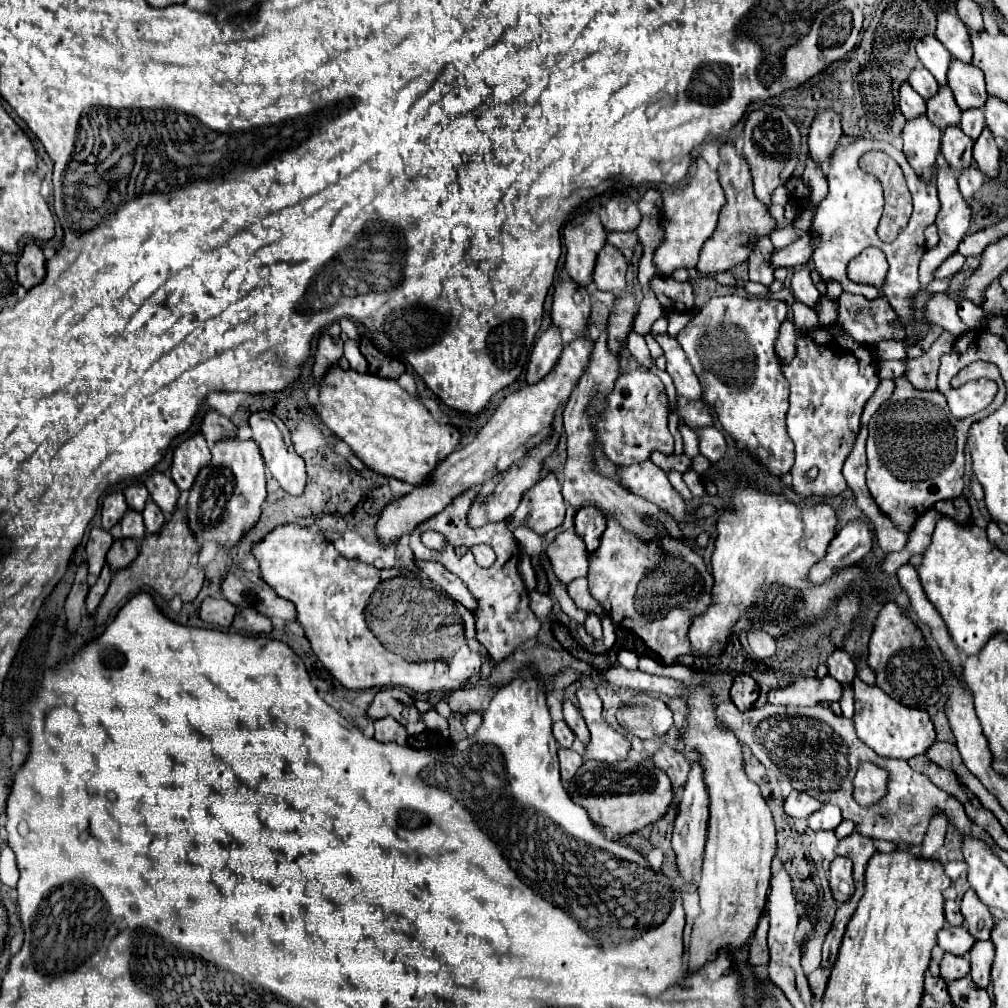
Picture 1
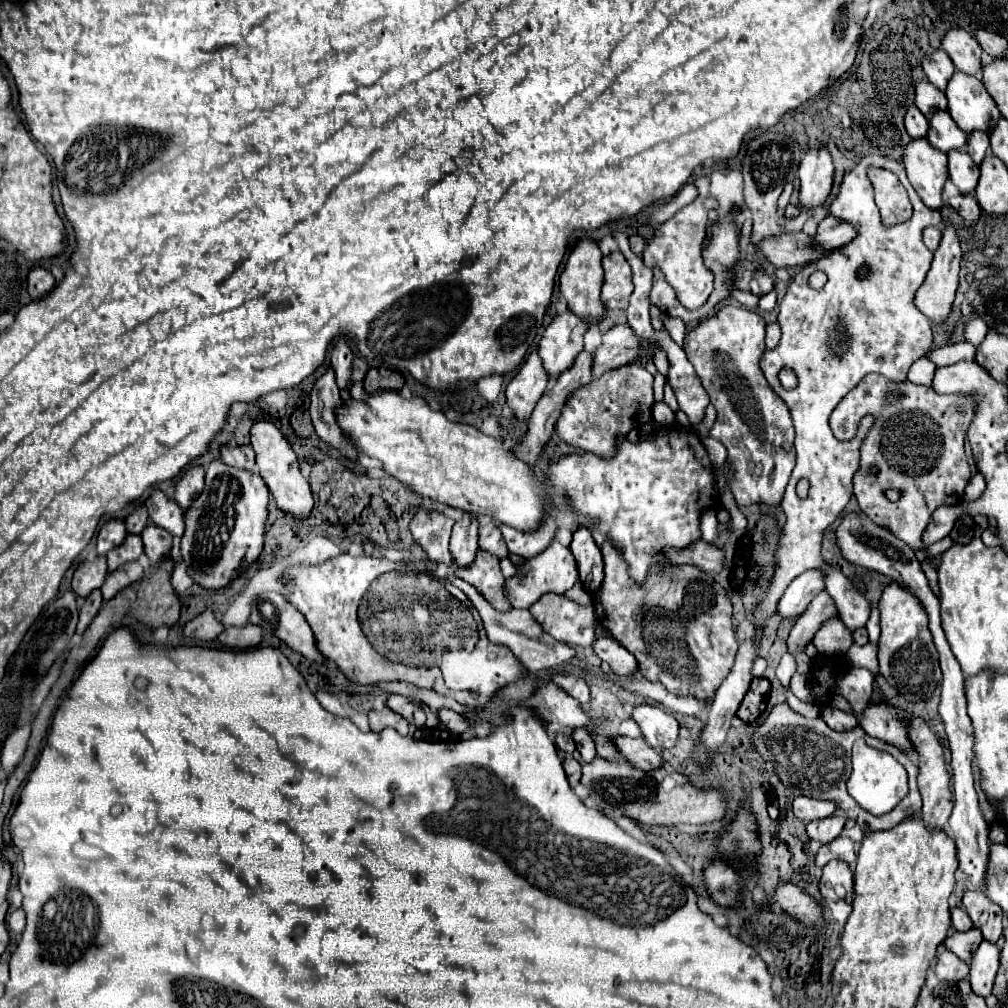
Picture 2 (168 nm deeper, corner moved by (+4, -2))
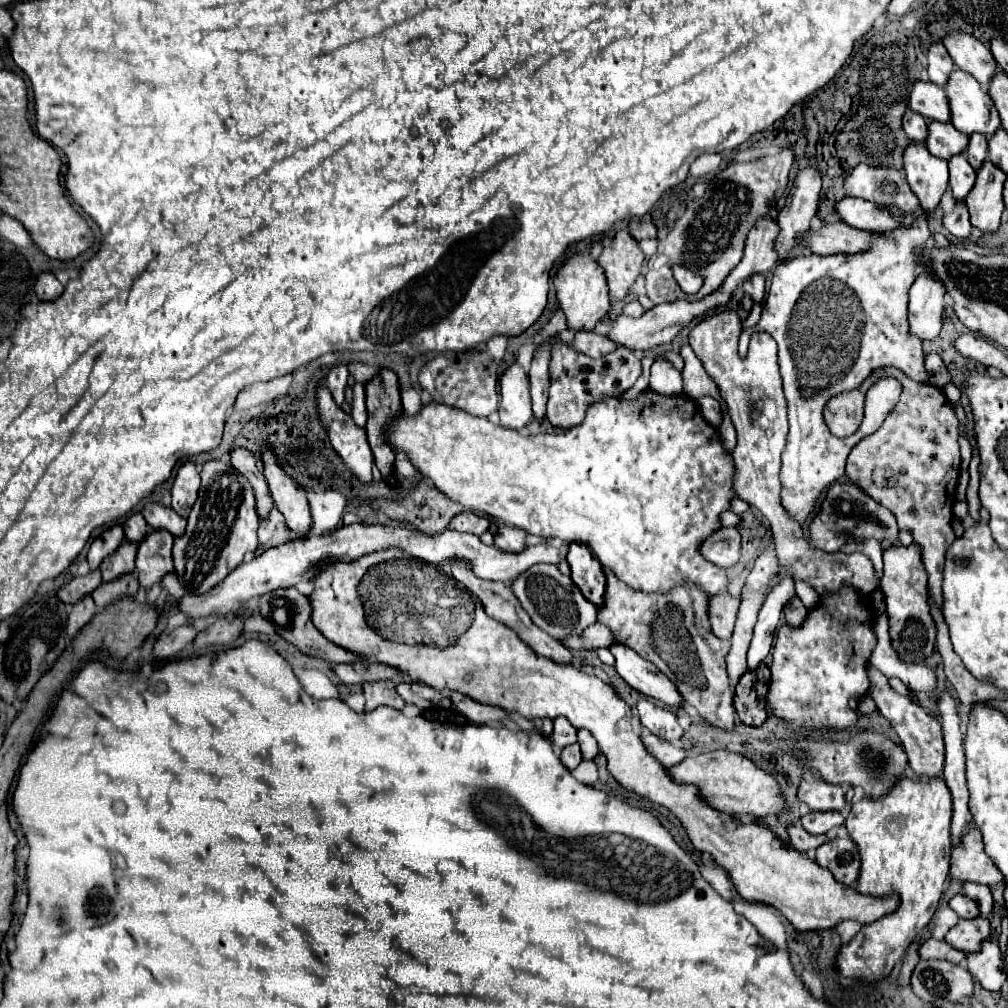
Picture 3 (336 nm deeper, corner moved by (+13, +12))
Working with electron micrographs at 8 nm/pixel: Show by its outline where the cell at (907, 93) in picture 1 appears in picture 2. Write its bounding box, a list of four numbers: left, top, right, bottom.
[904,105,928,139]

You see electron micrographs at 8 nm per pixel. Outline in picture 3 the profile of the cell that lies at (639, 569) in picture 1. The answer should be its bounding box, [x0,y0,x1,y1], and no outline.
[597,573,737,731]

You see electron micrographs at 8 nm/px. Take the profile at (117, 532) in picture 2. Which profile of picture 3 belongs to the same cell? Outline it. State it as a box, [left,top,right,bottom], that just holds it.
[87,525,125,569]

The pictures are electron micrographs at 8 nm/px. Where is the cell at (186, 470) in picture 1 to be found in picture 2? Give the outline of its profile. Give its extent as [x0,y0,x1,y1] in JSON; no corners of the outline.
[174,465,204,511]

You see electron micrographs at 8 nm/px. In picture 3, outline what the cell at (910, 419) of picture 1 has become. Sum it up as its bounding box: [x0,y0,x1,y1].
[847,367,961,609]

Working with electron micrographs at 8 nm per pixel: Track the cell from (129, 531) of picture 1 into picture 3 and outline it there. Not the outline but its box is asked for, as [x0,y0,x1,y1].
[101,541,137,581]

